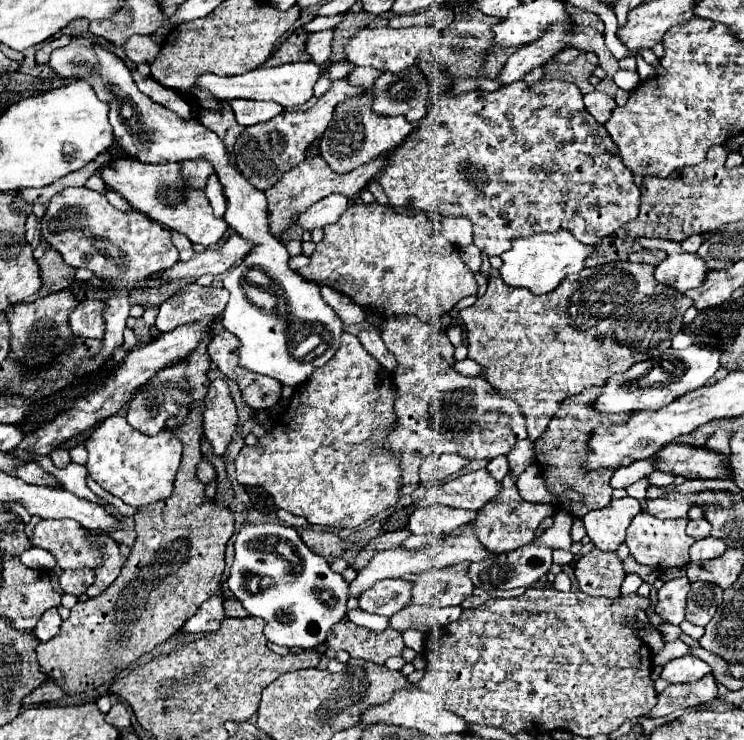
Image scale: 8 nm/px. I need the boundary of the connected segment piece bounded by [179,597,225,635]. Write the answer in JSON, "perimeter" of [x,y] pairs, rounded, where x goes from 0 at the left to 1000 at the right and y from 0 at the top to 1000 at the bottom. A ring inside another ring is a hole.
{"perimeter":[[[284,807],[284,812],[276,812],[276,818],[270,818],[265,828],[249,839],[241,855],[286,855],[294,850],[300,836],[302,823],[297,818],[297,807]]]}

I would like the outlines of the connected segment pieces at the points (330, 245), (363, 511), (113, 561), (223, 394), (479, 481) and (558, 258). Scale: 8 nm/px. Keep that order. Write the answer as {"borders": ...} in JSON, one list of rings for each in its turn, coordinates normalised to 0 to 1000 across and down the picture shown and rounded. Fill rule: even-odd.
{"borders":[[[[474,274],[461,293],[434,307],[437,320],[426,328],[423,342],[418,345],[418,355],[405,361],[399,369],[410,380],[421,380],[431,388],[445,388],[466,399],[483,415],[496,415],[515,428],[534,428],[534,426],[560,426],[566,434],[579,434],[603,423],[614,407],[622,401],[641,396],[641,380],[636,377],[636,366],[617,350],[617,336],[598,326],[593,315],[577,301],[574,288],[560,291],[542,291],[534,288],[528,280],[501,274]]],[[[461,450],[458,458],[458,472],[450,477],[450,482],[434,496],[426,496],[423,504],[397,526],[380,566],[362,580],[348,577],[343,604],[327,601],[316,623],[316,634],[324,655],[353,661],[375,688],[410,699],[415,709],[474,715],[507,693],[531,685],[539,674],[542,653],[536,612],[523,612],[523,607],[515,604],[528,572],[534,572],[528,553],[534,539],[531,520],[523,509],[509,509],[512,493],[488,472],[477,453]]],[[[141,723],[141,742],[138,742],[138,761],[136,761],[136,766],[130,766],[130,769],[125,769],[125,774],[128,774],[128,788],[125,788],[125,793],[120,793],[120,799],[117,799],[117,804],[120,807],[130,807],[130,804],[136,804],[157,780],[160,780],[160,774],[163,774],[163,764],[165,764],[165,758],[163,758],[163,750],[160,750],[160,739],[157,739],[157,734],[147,726],[147,723]]],[[[289,512],[281,520],[270,572],[273,572],[273,588],[286,601],[289,612],[302,615],[319,574],[319,553],[308,534],[308,523],[300,512]]],[[[644,634],[614,647],[598,650],[593,655],[577,658],[571,672],[558,680],[558,685],[598,682],[609,688],[644,691],[673,664],[673,653],[665,650],[655,634]]],[[[765,312],[749,315],[722,315],[714,320],[692,323],[687,336],[673,345],[676,358],[671,364],[673,377],[684,388],[706,388],[716,399],[733,399],[751,388],[751,382],[765,372],[784,364],[784,353],[797,342],[797,334],[778,328]]]]}

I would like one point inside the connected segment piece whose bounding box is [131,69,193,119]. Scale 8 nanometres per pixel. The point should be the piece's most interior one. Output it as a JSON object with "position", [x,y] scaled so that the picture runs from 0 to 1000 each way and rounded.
{"position":[226,132]}

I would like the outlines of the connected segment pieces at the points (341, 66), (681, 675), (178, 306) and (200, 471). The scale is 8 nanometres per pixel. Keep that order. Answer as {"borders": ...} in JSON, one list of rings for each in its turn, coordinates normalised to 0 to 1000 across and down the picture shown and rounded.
{"borders":[[[[464,82],[464,85],[445,85],[445,91],[442,91],[442,107],[445,109],[450,109],[450,107],[458,107],[458,104],[464,104],[466,99],[469,99],[469,85]]],[[[921,885],[921,888],[899,893],[891,901],[888,915],[899,923],[934,923],[956,909],[958,909],[958,904],[948,893],[942,893],[931,885]]],[[[259,382],[216,412],[208,442],[216,450],[224,450],[241,439],[259,436],[276,426],[297,426],[305,407],[308,393],[292,388],[270,388]]],[[[273,618],[273,623],[267,626],[267,631],[265,631],[265,645],[267,645],[267,650],[273,653],[273,655],[281,655],[289,645],[292,645],[292,636],[289,636],[289,631]]]]}

